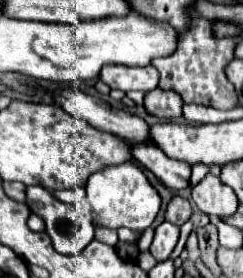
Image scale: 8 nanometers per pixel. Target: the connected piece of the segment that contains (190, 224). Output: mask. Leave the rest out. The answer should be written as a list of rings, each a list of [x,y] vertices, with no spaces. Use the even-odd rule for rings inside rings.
[[[191,218],[189,221],[187,221],[186,223],[184,223],[184,225],[181,226],[180,228],[180,237],[178,240],[178,243],[174,249],[174,251],[172,252],[170,259],[171,260],[175,260],[177,257],[180,256],[183,248],[186,245],[187,242],[187,238],[191,232],[191,230],[194,227],[194,220]]]

